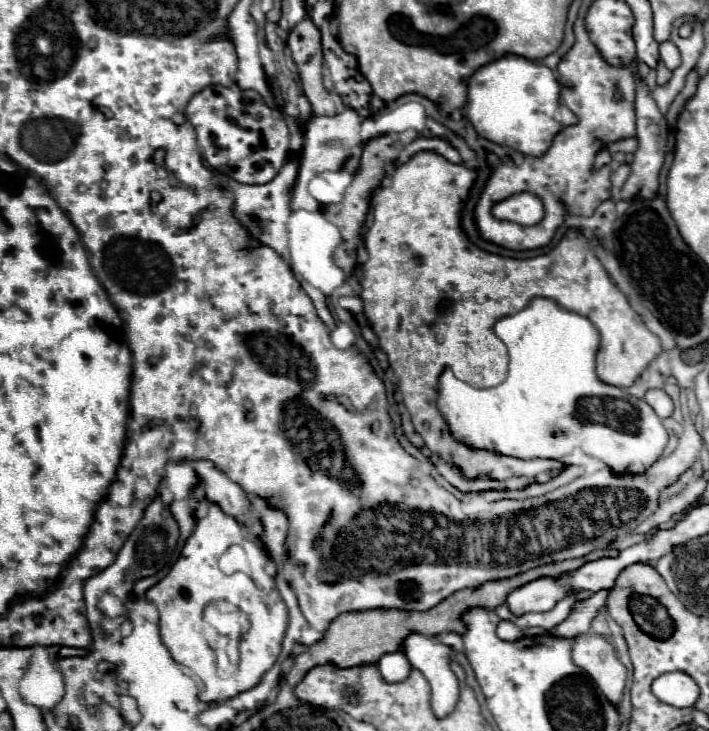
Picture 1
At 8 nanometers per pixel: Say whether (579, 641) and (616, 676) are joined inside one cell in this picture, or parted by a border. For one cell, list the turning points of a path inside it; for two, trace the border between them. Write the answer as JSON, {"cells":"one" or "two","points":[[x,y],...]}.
{"cells":"one","points":[[583,657]]}

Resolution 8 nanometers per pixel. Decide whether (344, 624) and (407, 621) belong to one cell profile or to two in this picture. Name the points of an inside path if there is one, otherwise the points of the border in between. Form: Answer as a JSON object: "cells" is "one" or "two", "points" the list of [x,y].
{"cells":"one","points":[[376,623]]}

